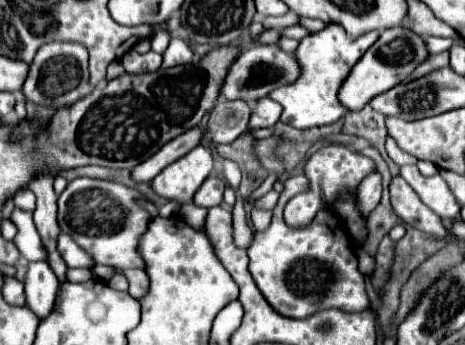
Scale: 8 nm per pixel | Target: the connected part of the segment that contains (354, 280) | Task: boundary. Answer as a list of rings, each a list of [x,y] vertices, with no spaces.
[[[303,174],[289,176],[283,182],[283,192],[273,210],[269,228],[255,234],[247,250],[249,272],[265,300],[283,316],[305,318],[323,308],[361,312],[369,306],[365,276],[357,268],[357,256],[343,220],[329,210],[321,210],[309,226],[291,228],[283,218],[283,208],[289,198],[303,190],[307,190],[307,178]]]

